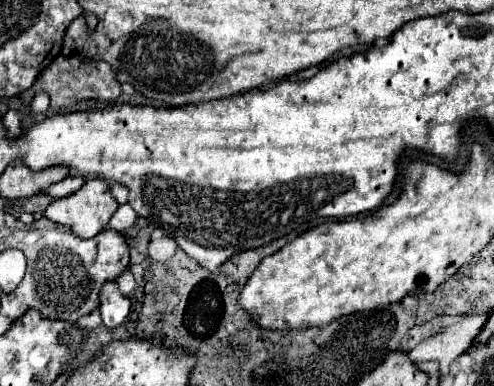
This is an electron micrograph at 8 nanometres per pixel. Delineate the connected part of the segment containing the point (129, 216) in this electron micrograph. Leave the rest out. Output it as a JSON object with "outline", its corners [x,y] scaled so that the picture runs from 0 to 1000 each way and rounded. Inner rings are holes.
{"outline":[[[261,528],[241,534],[241,544],[225,560],[221,591],[237,596],[237,601],[249,601],[249,596],[257,596],[257,591],[265,591],[273,580],[273,565],[277,565],[277,554],[265,544]]]}

